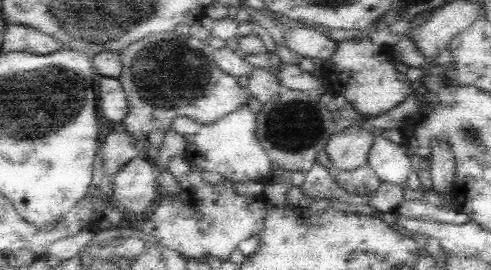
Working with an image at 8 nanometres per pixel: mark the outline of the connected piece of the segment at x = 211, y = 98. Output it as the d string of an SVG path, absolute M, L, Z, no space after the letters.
M175 32L146 36L140 41L132 42L120 53L122 59L122 75L117 79L122 84L128 109L123 119L123 130L134 139L147 141L153 131L166 133L172 128L178 116L188 116L201 124L216 123L241 105L248 104L248 93L240 86L238 79L221 70L213 59L215 50L209 43L202 43L195 38L188 38Z

